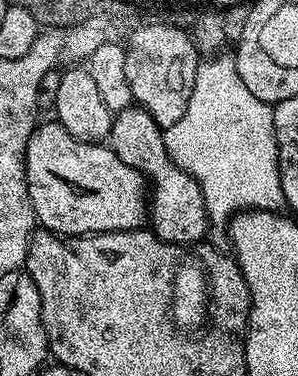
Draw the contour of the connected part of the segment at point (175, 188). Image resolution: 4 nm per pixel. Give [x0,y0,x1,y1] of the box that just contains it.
[108,104,212,246]

